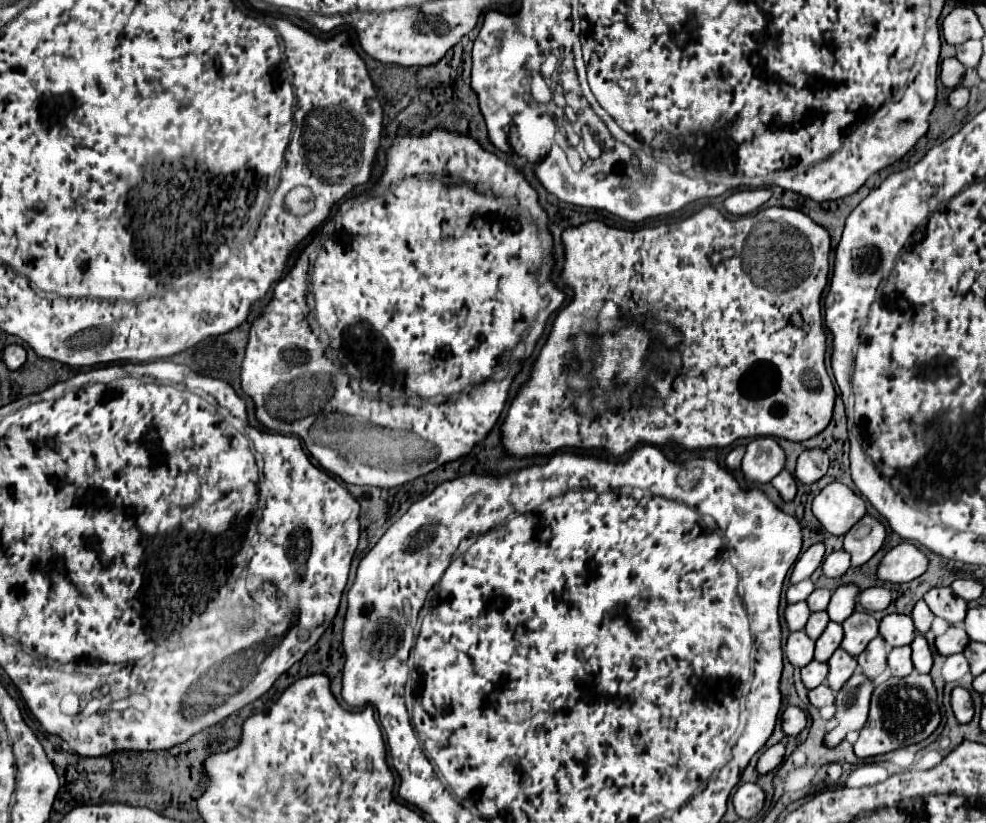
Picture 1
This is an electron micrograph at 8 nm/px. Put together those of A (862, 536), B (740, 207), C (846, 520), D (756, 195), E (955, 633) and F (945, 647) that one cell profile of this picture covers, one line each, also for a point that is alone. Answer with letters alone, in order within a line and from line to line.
A
B D
C
E F

